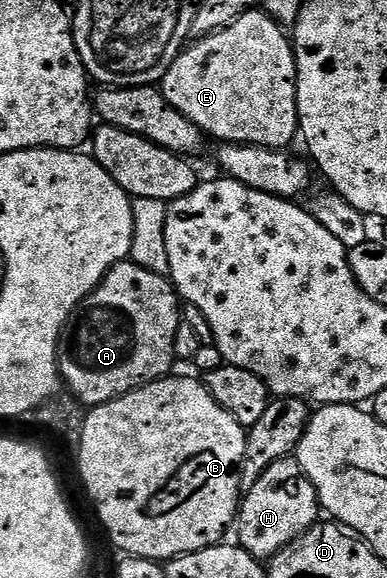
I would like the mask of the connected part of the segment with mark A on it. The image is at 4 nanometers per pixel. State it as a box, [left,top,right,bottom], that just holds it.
[59,260,183,408]

